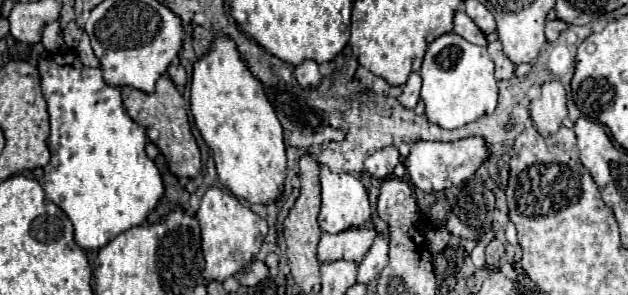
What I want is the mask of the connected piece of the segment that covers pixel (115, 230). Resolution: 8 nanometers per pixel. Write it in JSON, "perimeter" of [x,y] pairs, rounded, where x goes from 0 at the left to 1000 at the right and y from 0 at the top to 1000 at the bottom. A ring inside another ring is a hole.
{"perimeter":[[[118,176],[76,190],[61,224],[67,258],[67,319],[76,346],[80,461],[73,475],[80,549],[70,563],[73,671],[102,712],[118,759],[118,814],[131,847],[159,847],[182,800],[210,766],[232,753],[252,678],[261,664],[261,624],[252,569],[232,529],[232,441],[220,427],[197,373],[191,298],[172,292],[162,271],[159,231],[137,231]]]}

